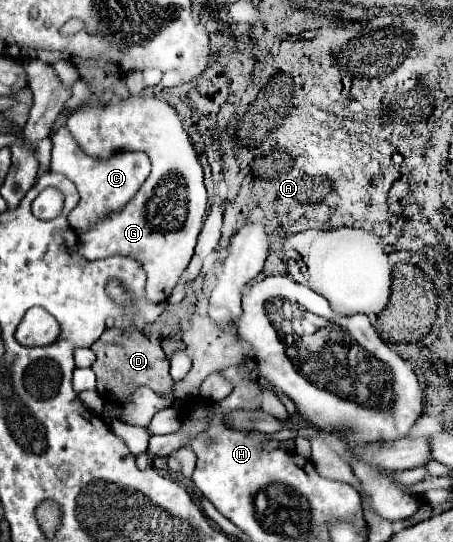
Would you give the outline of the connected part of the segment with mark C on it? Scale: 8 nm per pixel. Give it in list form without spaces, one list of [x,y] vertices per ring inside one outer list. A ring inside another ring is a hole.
[[[66,126],[58,128],[52,138],[52,162],[50,170],[64,174],[68,180],[72,180],[80,192],[78,206],[70,212],[68,222],[70,226],[80,234],[88,232],[92,226],[96,226],[104,216],[120,212],[130,198],[140,190],[144,180],[150,174],[150,158],[144,152],[118,152],[110,158],[92,158],[88,156],[78,142],[72,138]]]

